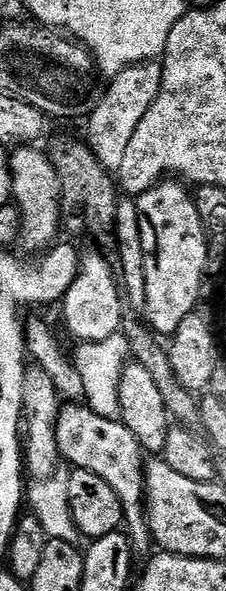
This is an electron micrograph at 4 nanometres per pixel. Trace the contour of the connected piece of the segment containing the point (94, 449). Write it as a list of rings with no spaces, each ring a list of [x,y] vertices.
[[[68,403],[61,408],[56,419],[58,451],[69,466],[85,469],[98,479],[110,483],[114,495],[124,508],[124,525],[133,550],[140,551],[150,545],[148,519],[144,504],[144,463],[145,454],[138,439],[130,435],[124,422],[115,417],[98,415],[84,403]]]

